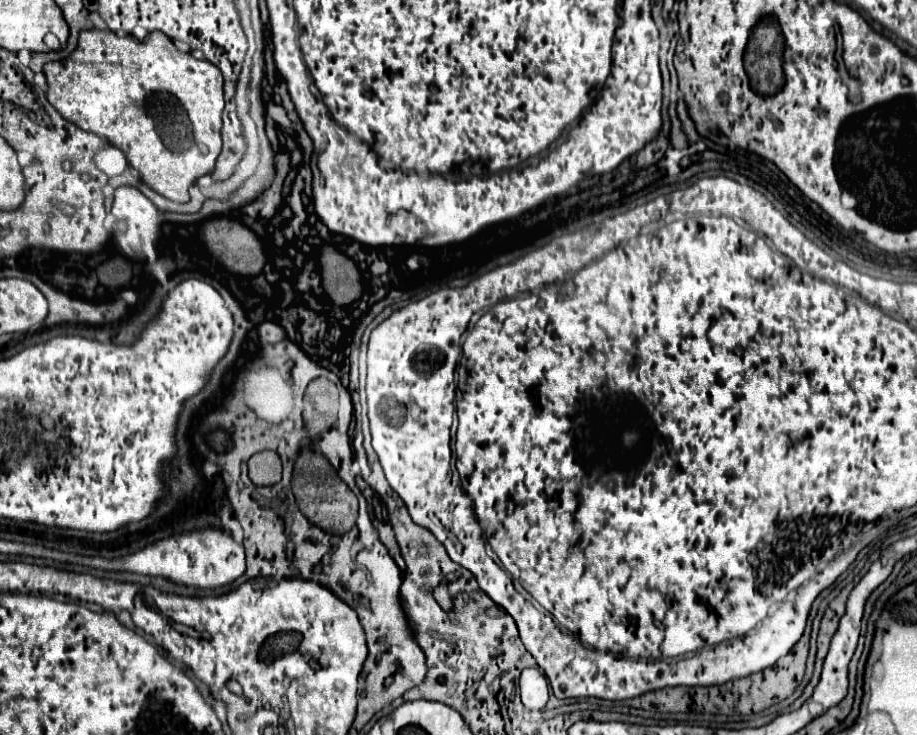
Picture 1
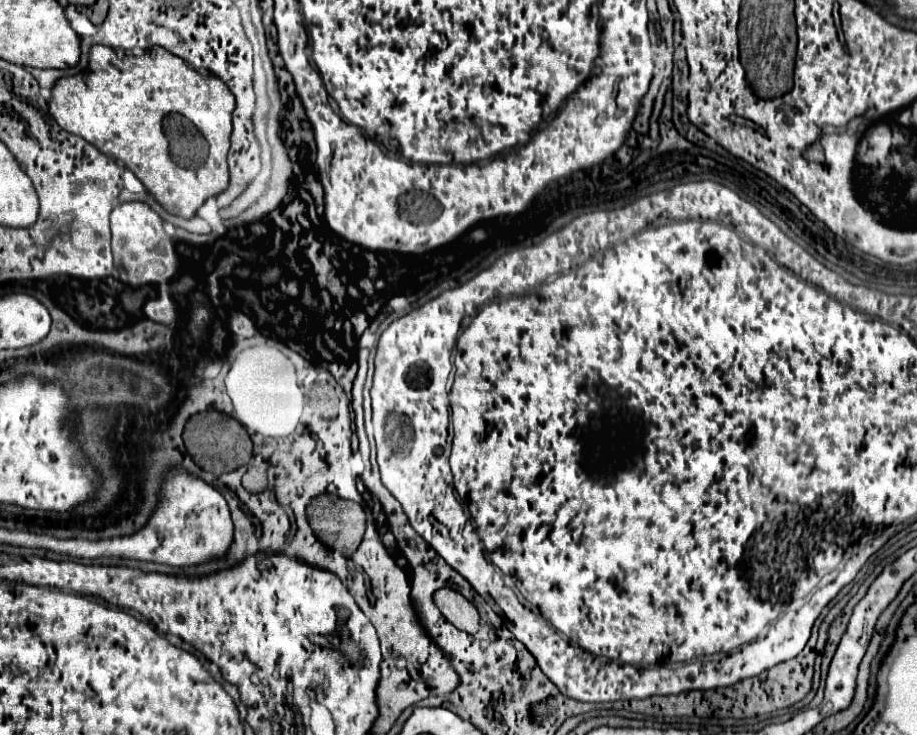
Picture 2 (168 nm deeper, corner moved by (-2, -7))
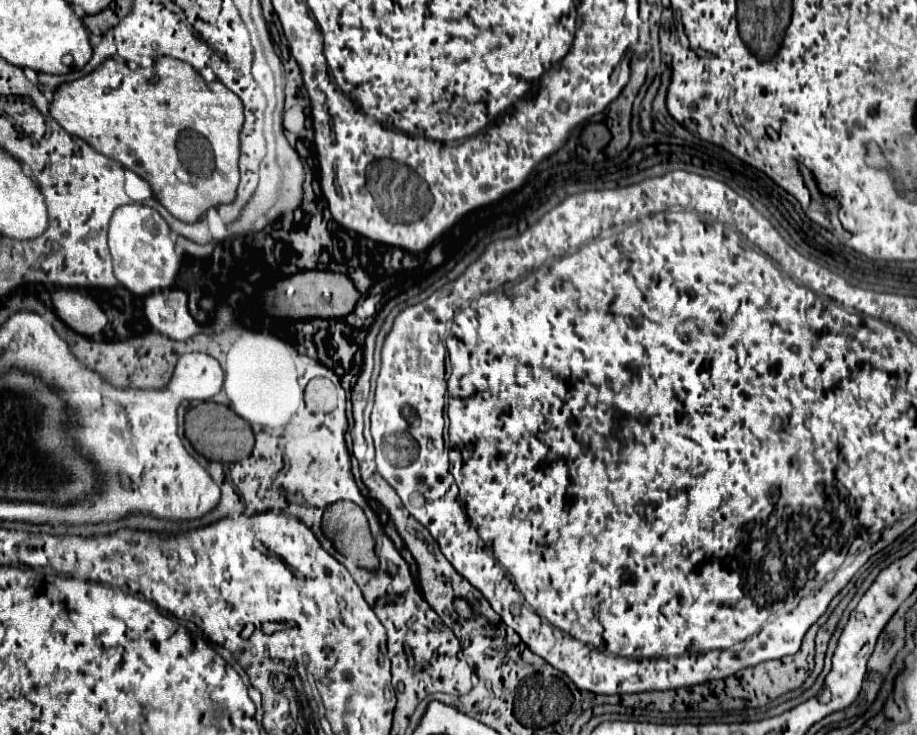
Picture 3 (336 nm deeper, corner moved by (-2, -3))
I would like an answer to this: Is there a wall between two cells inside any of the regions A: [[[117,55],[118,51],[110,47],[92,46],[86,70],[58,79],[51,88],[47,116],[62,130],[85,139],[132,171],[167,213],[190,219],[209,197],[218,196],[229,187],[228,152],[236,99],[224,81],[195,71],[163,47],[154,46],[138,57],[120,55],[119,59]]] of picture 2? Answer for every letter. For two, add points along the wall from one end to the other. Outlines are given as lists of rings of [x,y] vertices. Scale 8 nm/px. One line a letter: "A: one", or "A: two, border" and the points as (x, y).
A: one

